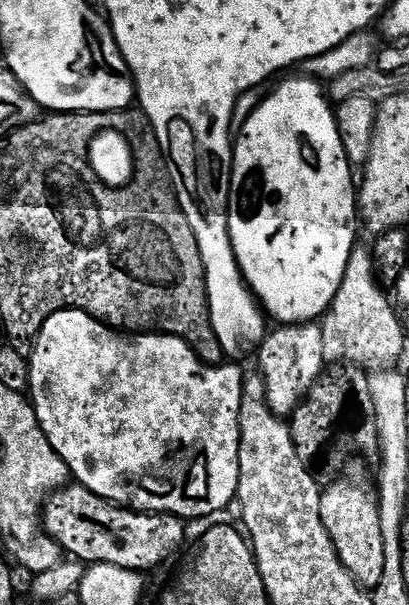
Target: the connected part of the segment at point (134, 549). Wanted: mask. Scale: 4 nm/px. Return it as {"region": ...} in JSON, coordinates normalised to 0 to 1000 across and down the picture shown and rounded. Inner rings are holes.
{"region":[[[164,798],[120,815],[108,826],[100,871],[139,904],[205,932],[262,931],[359,944],[440,901],[452,884],[452,864],[416,846],[335,846],[237,821],[203,800]]]}

